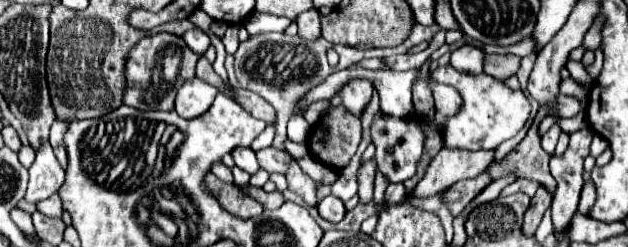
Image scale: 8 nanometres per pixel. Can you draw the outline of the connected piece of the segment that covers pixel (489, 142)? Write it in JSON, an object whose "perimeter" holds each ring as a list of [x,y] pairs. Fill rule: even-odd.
{"perimeter":[[[444,65],[444,67],[438,67],[432,71],[432,79],[456,87],[464,99],[460,113],[450,117],[446,121],[446,125],[442,127],[444,129],[442,131],[444,147],[470,149],[470,151],[496,149],[502,141],[512,139],[528,123],[530,101],[524,95],[524,91],[520,91],[520,89],[512,91],[496,77],[490,77],[486,73],[480,73],[480,75],[460,73],[452,65]]]}

